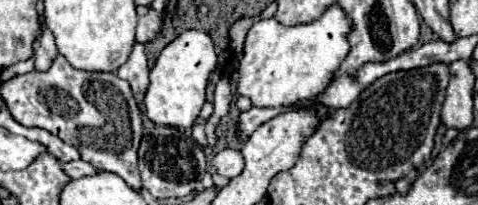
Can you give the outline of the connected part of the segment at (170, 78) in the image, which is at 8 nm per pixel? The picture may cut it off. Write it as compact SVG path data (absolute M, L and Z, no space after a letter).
M186 30L174 42L170 42L158 56L154 68L150 70L150 86L144 94L146 116L154 124L192 128L204 102L208 76L216 68L214 42L206 32Z

